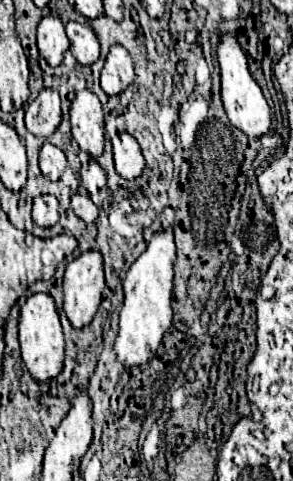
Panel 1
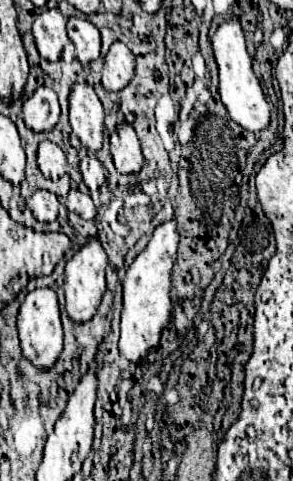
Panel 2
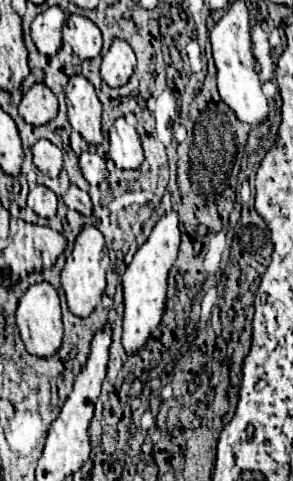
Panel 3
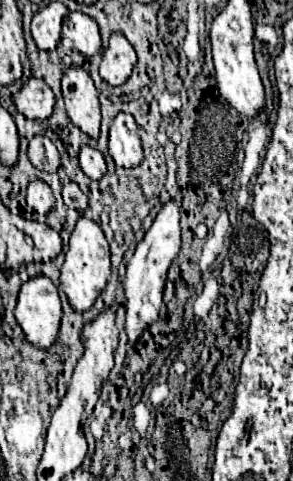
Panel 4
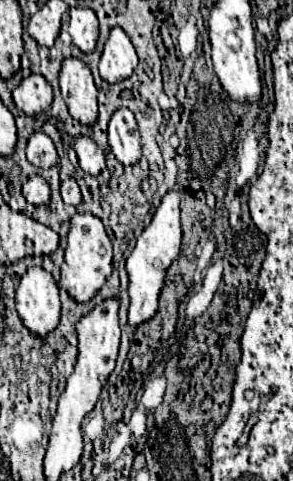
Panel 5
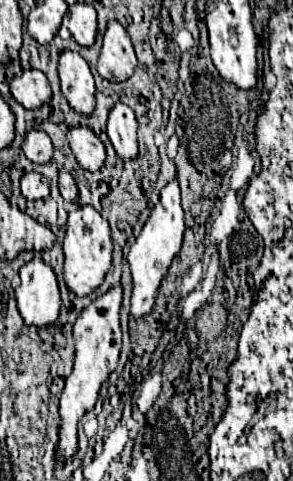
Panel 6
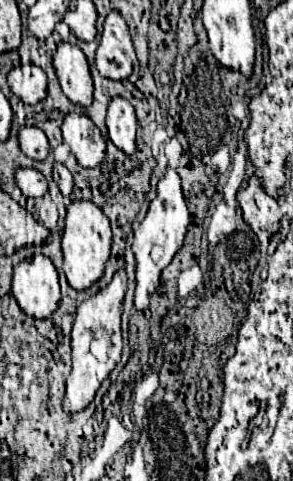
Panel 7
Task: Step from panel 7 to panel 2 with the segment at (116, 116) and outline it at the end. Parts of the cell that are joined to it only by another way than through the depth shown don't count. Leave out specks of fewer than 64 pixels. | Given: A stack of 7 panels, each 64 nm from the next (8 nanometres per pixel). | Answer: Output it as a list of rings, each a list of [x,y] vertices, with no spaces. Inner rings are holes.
[[[122,124],[110,134],[110,152],[120,174],[134,174],[140,172],[144,164],[144,156],[140,150],[138,136],[132,126]]]

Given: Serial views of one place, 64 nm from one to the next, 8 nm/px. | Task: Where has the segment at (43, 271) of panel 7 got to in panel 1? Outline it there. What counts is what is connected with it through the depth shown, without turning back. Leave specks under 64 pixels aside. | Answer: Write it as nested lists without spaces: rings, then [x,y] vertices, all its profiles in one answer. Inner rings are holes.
[[[50,294],[30,296],[20,310],[18,328],[20,328],[22,360],[24,360],[30,376],[40,384],[56,378],[62,372],[62,366],[64,366],[64,334],[62,334],[62,326],[60,326],[58,312],[56,312],[52,296]]]

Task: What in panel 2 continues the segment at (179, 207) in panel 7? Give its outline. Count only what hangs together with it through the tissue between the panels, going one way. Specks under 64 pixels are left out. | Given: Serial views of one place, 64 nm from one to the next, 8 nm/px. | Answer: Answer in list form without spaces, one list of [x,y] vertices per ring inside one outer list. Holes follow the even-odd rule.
[[[176,222],[160,224],[148,246],[134,258],[126,276],[122,280],[124,288],[124,308],[122,308],[122,322],[120,322],[120,340],[118,350],[130,362],[138,362],[148,356],[148,352],[158,344],[160,332],[170,324],[172,304],[170,304],[170,274],[176,260],[176,246],[178,246],[178,232]]]

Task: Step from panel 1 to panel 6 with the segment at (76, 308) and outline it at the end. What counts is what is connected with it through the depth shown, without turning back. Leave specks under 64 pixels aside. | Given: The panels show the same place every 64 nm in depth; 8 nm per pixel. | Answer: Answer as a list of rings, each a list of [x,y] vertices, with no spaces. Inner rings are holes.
[[[80,206],[68,214],[64,256],[64,282],[76,296],[88,296],[104,282],[112,266],[112,238],[108,222],[92,206]]]

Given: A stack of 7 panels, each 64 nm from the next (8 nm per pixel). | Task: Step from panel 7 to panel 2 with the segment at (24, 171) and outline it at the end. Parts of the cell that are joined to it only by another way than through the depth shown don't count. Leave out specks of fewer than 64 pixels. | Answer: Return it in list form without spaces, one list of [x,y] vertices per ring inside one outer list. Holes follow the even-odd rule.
[[[38,190],[28,202],[38,222],[54,222],[58,218],[58,198],[48,190]]]

